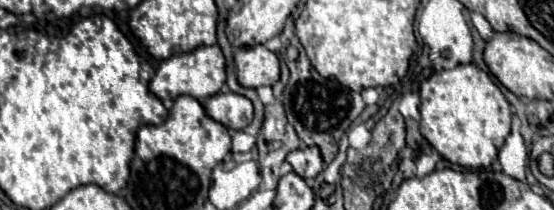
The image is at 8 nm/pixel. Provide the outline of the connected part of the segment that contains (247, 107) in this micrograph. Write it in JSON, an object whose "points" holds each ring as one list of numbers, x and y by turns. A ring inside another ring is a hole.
{"points":[[216,93,204,103,206,113,228,129,244,129,254,119,252,101,238,93]]}

